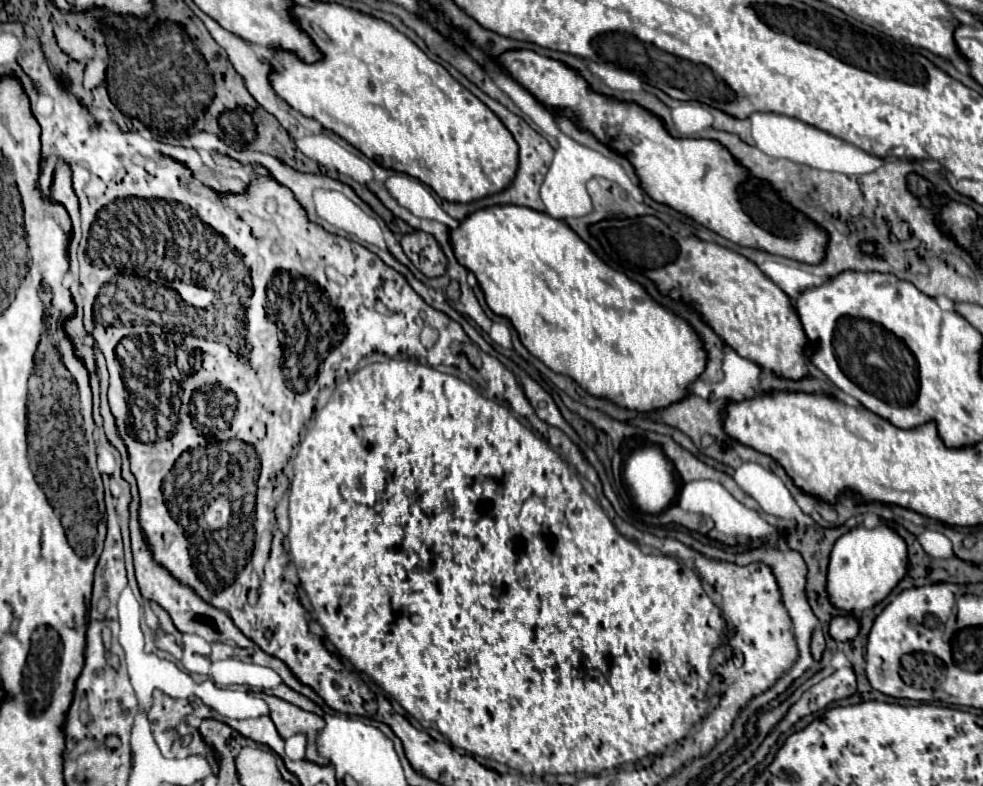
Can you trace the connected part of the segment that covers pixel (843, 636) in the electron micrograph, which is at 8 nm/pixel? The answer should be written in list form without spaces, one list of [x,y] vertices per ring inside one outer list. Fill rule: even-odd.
[[[846,614],[846,616],[836,616],[832,622],[830,622],[830,636],[836,640],[836,642],[848,642],[852,638],[856,638],[860,630],[860,622],[856,616],[852,614]]]

